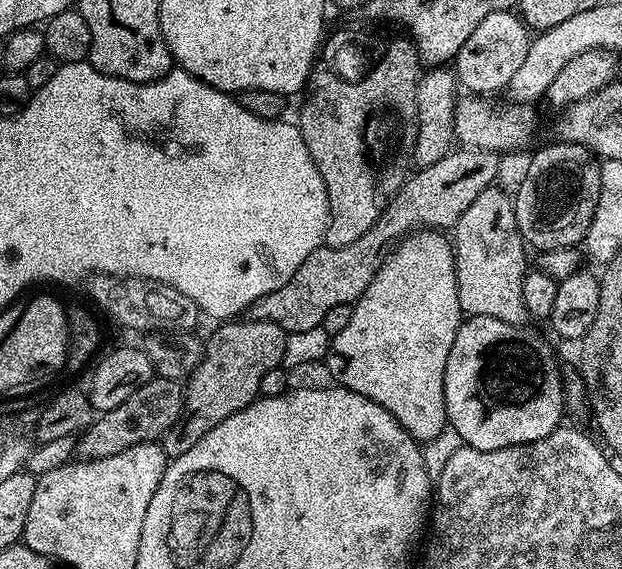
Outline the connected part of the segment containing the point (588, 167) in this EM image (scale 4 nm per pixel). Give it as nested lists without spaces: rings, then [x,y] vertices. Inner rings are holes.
[[[548,144],[540,148],[532,156],[528,164],[528,173],[520,184],[520,189],[514,192],[516,206],[516,221],[519,233],[528,245],[536,252],[549,252],[554,249],[577,247],[590,230],[590,222],[594,218],[594,210],[598,206],[602,178],[600,177],[601,161],[595,152],[581,144]]]

